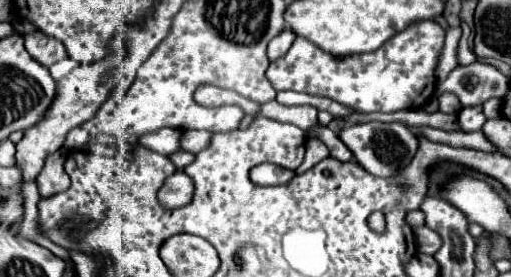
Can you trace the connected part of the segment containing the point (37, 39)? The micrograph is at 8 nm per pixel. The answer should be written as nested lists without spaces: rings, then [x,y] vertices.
[[[40,31],[28,33],[28,35],[24,35],[24,39],[26,39],[26,41],[24,41],[26,51],[28,51],[40,65],[44,65],[44,67],[52,67],[52,65],[58,63],[60,59],[66,59],[66,57],[68,57],[66,47],[64,47],[60,41],[48,37],[48,35],[40,33]]]

